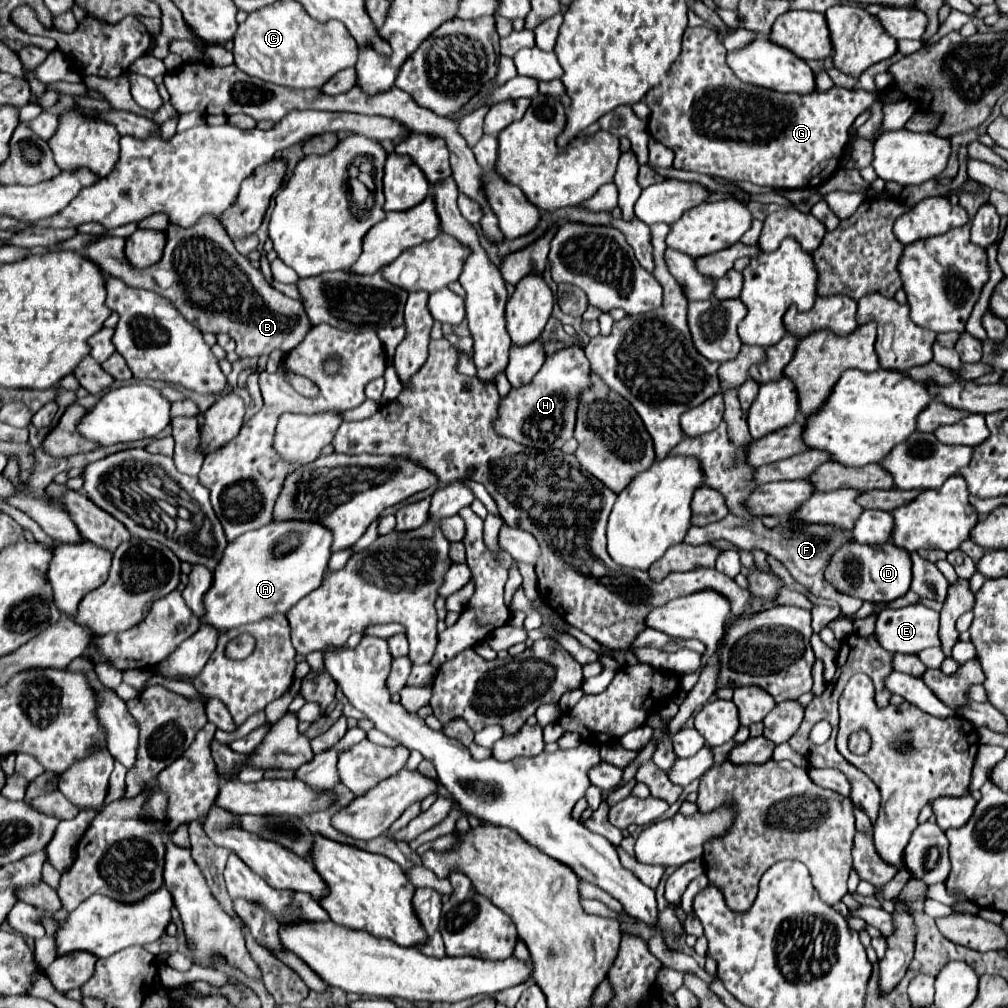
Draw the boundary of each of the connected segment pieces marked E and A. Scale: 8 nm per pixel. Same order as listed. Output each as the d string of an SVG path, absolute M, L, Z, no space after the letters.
M909 604L905 608L885 608L875 622L875 638L883 648L889 652L901 652L901 654L919 654L925 648L939 646L939 614L923 604Z
M307 520L269 522L263 528L237 536L227 544L213 572L213 586L205 594L205 620L221 632L263 620L275 612L285 614L303 596L319 588L331 556L331 532Z

